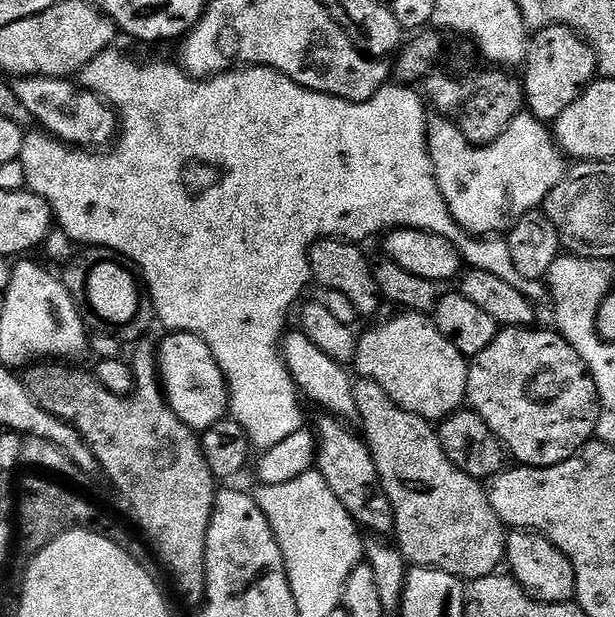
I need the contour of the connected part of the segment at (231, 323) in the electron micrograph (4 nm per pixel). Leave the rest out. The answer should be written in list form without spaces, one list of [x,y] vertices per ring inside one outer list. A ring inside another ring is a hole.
[[[117,49],[103,51],[94,61],[85,65],[79,72],[78,79],[87,90],[100,96],[116,113],[118,120],[118,138],[111,149],[81,149],[61,143],[43,130],[29,130],[24,136],[24,144],[20,150],[19,161],[25,170],[27,190],[42,197],[50,205],[55,222],[65,231],[76,245],[90,247],[108,247],[118,254],[134,261],[144,273],[144,281],[148,284],[148,294],[152,296],[152,306],[157,320],[168,326],[169,332],[188,331],[191,335],[199,335],[206,341],[210,353],[218,361],[224,378],[228,381],[228,401],[231,418],[235,419],[242,429],[246,429],[248,440],[253,448],[272,447],[278,441],[286,441],[290,434],[288,423],[300,425],[304,415],[300,412],[302,396],[296,389],[296,382],[284,364],[280,349],[280,340],[286,334],[288,310],[301,302],[300,294],[313,282],[308,250],[320,239],[335,237],[357,245],[371,235],[379,236],[393,229],[409,227],[419,231],[429,231],[435,235],[446,237],[456,246],[461,260],[471,270],[490,273],[506,281],[518,289],[527,299],[539,301],[545,298],[546,287],[543,282],[532,282],[521,279],[514,262],[510,257],[508,240],[504,237],[477,237],[454,221],[442,193],[438,189],[436,174],[432,168],[432,158],[428,152],[428,128],[426,126],[426,103],[419,90],[408,85],[385,85],[370,101],[351,103],[326,93],[318,93],[298,85],[290,77],[278,73],[269,67],[241,66],[239,69],[225,71],[223,75],[213,75],[207,79],[198,79],[188,74],[183,66],[172,63],[139,63]]]

